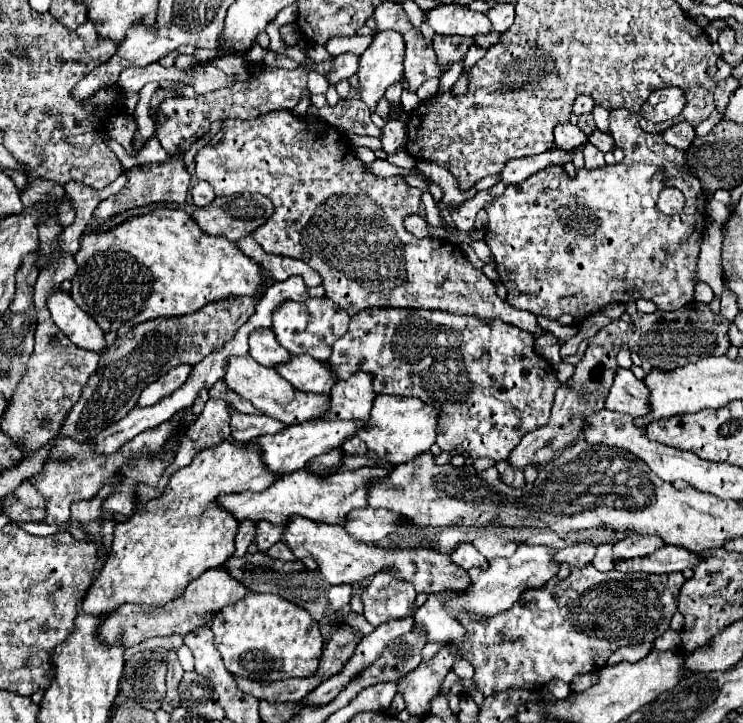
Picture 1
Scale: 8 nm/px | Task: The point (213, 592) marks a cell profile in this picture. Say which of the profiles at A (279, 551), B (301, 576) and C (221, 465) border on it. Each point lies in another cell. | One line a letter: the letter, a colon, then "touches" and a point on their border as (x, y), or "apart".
A: apart
B: touches (236, 579)
C: touches (166, 603)

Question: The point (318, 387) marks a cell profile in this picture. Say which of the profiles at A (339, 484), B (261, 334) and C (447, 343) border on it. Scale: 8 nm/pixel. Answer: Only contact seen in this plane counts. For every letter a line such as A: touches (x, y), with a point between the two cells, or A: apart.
A: apart
B: touches (283, 362)
C: touches (331, 372)

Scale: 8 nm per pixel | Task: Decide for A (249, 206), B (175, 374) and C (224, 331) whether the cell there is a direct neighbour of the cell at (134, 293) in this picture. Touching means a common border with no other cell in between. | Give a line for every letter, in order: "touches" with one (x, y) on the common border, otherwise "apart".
A: touches (210, 235)
B: apart
C: touches (197, 310)

